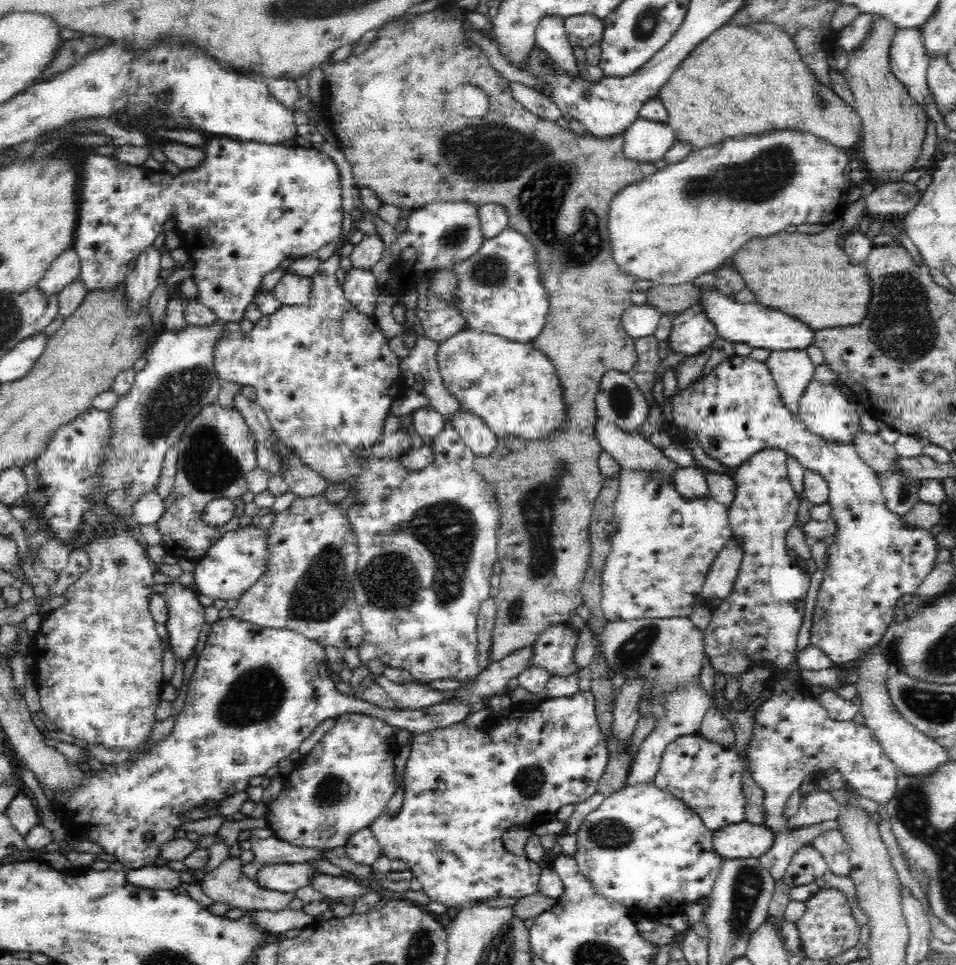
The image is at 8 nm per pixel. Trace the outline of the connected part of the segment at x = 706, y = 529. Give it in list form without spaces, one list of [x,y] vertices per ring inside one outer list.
[[[624,469],[618,474],[619,490],[614,498],[613,513],[617,532],[611,540],[611,551],[600,574],[600,609],[608,623],[638,619],[689,617],[706,605],[701,594],[708,571],[715,558],[732,539],[729,507],[708,496],[690,500],[684,498],[672,480],[662,479],[660,473]]]

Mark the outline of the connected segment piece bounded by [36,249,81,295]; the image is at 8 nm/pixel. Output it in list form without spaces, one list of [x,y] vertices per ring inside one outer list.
[[[73,249],[62,252],[36,284],[46,295],[57,295],[65,286],[79,278],[81,265]]]

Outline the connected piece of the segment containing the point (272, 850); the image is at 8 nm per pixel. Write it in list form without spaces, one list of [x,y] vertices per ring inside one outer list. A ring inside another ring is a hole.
[[[274,834],[265,839],[251,837],[250,840],[254,858],[252,862],[240,864],[240,873],[251,881],[255,880],[260,868],[266,865],[308,863],[324,852],[324,849],[294,846]]]

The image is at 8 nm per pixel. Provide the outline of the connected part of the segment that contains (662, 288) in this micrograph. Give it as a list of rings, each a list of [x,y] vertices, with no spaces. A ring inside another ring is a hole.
[[[693,283],[679,285],[653,284],[646,293],[646,305],[650,305],[661,314],[684,312],[695,305],[699,298],[698,286]]]

